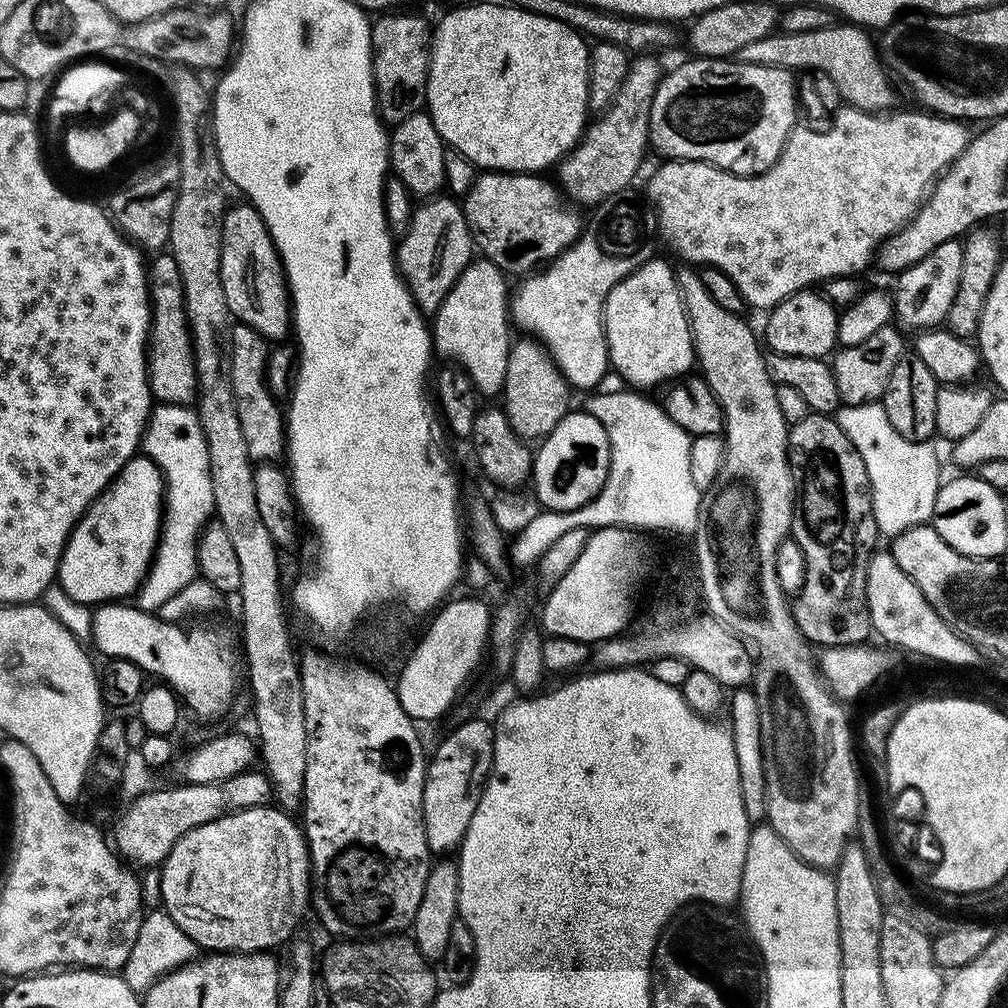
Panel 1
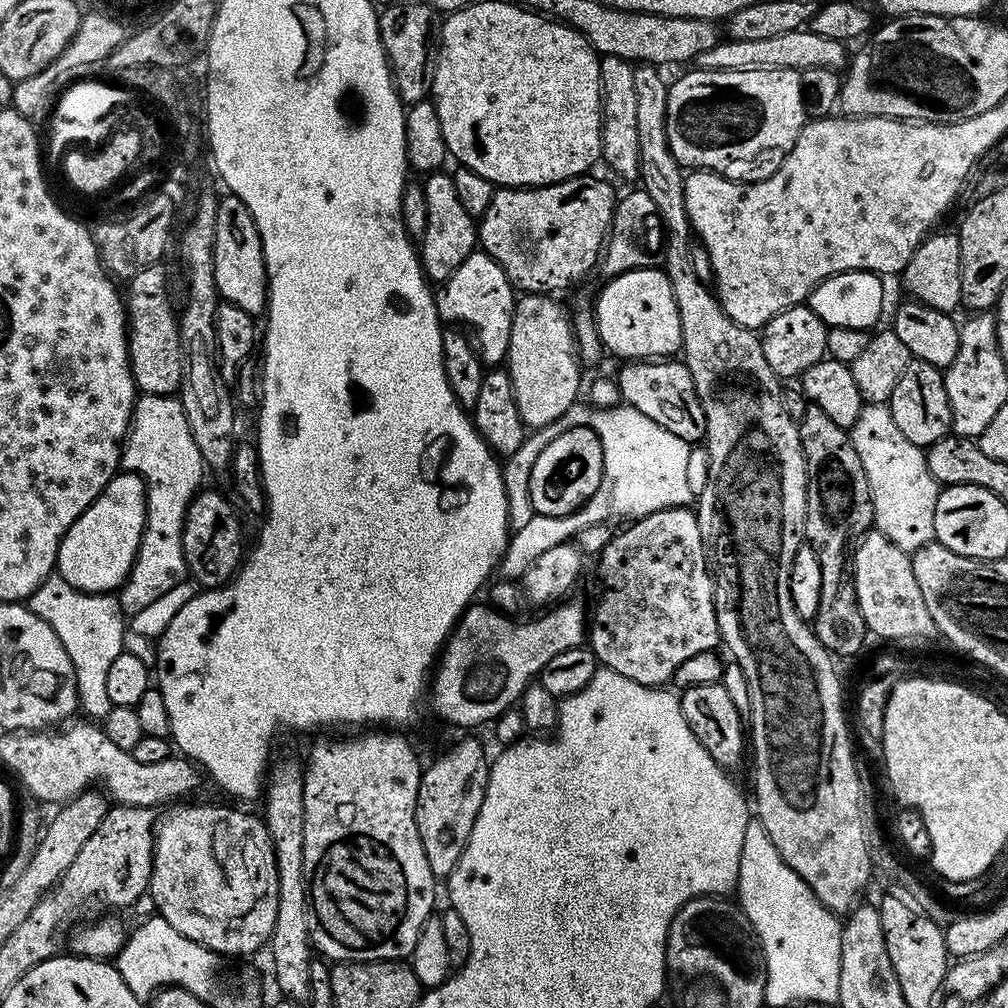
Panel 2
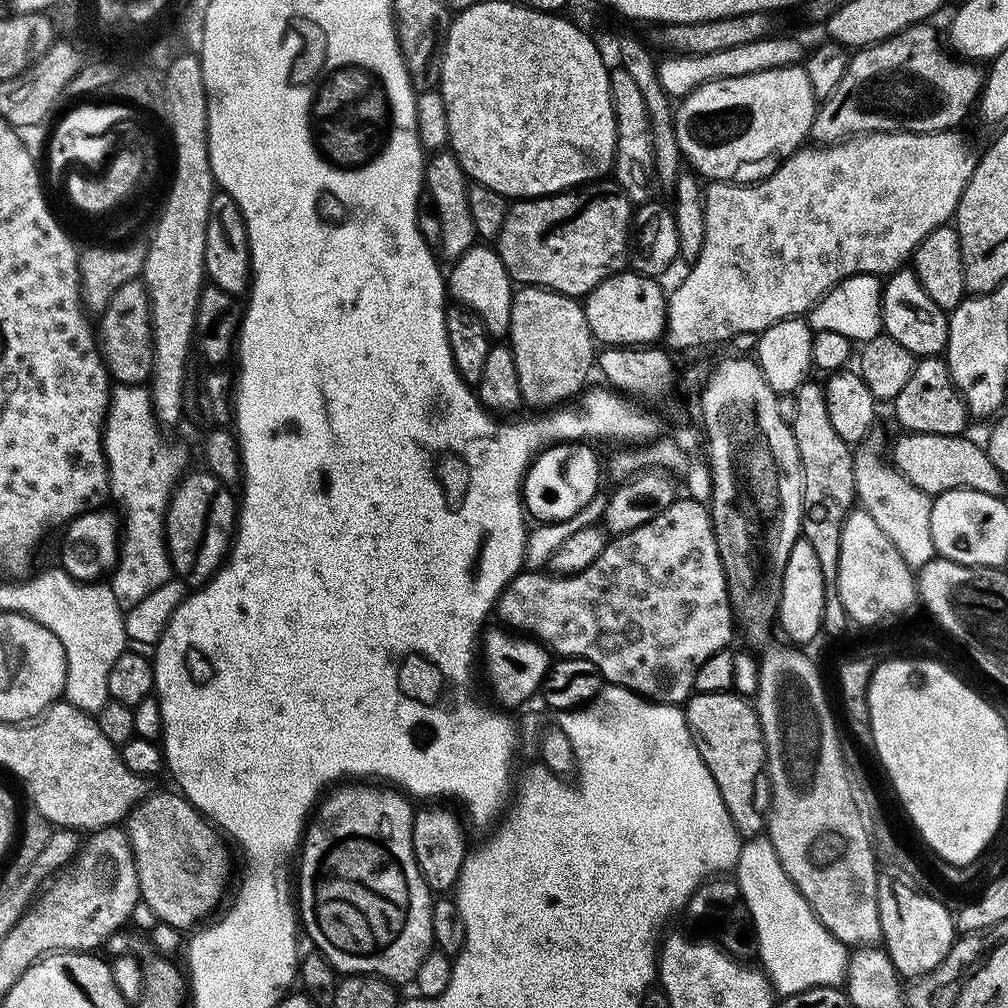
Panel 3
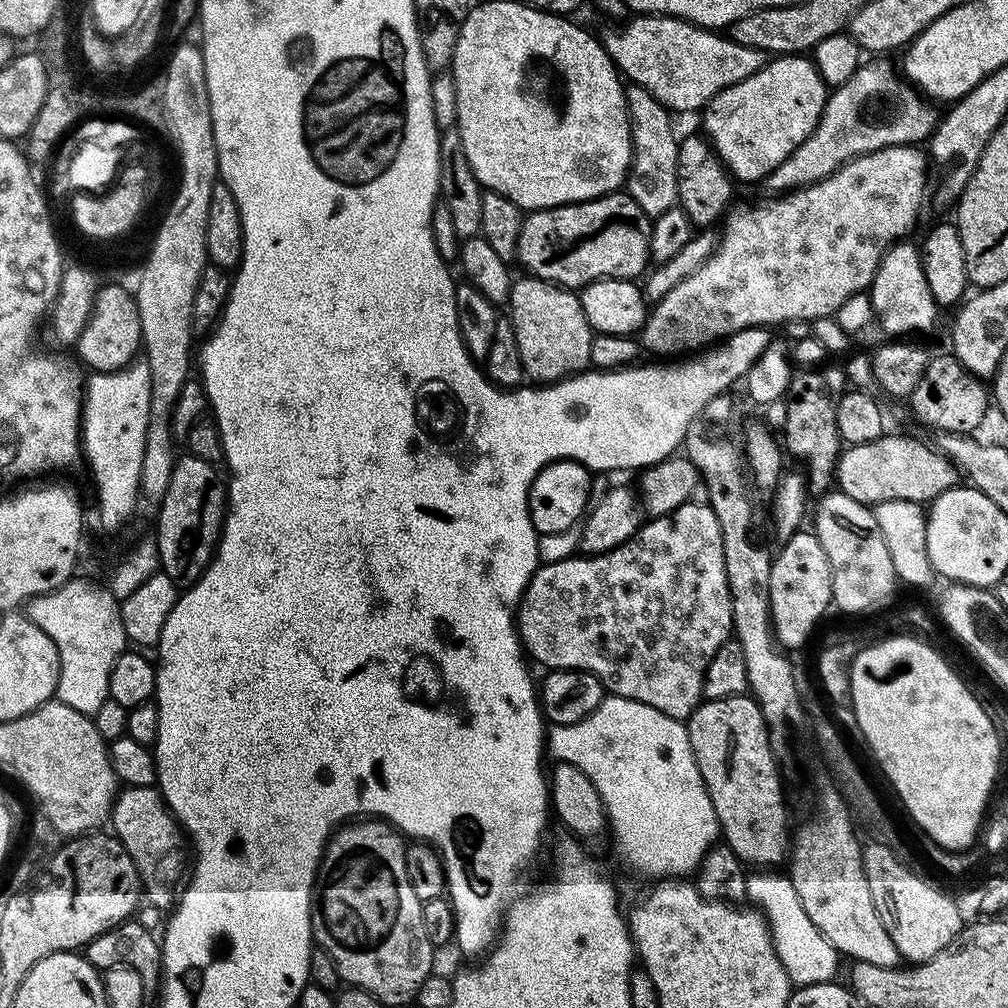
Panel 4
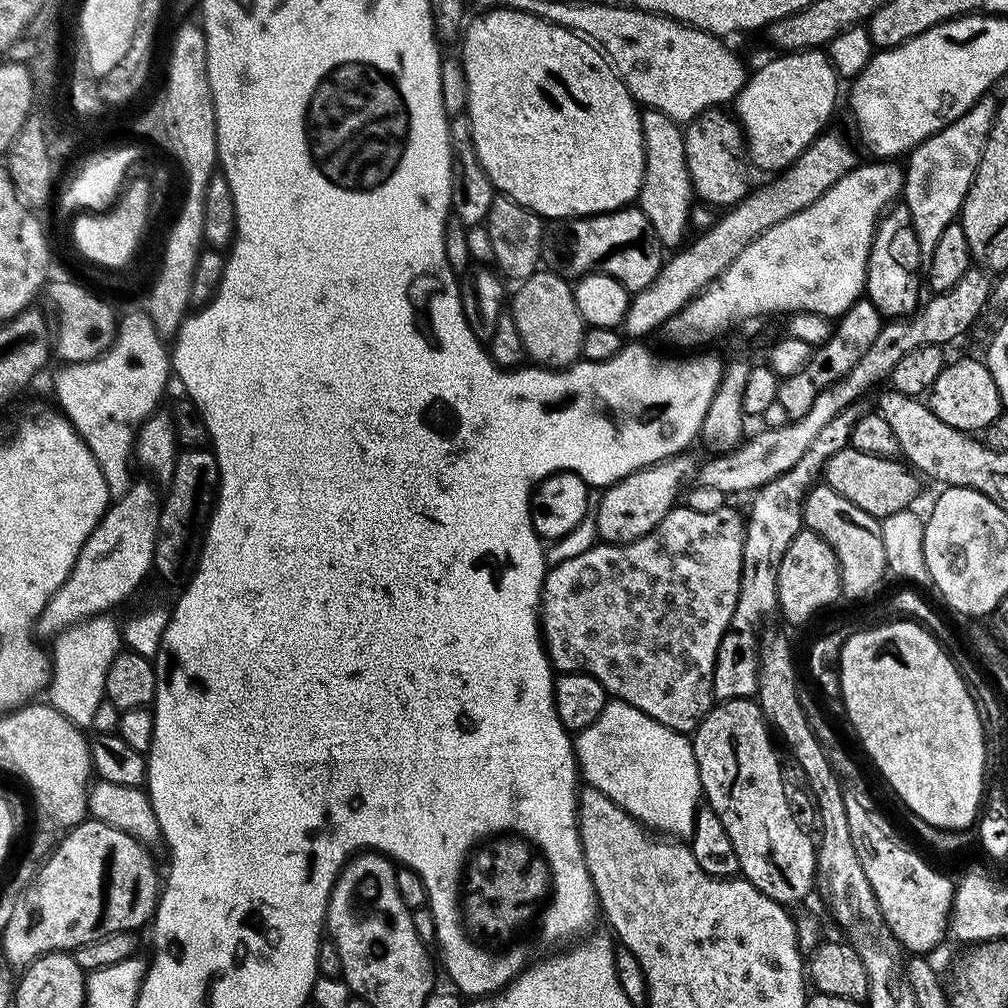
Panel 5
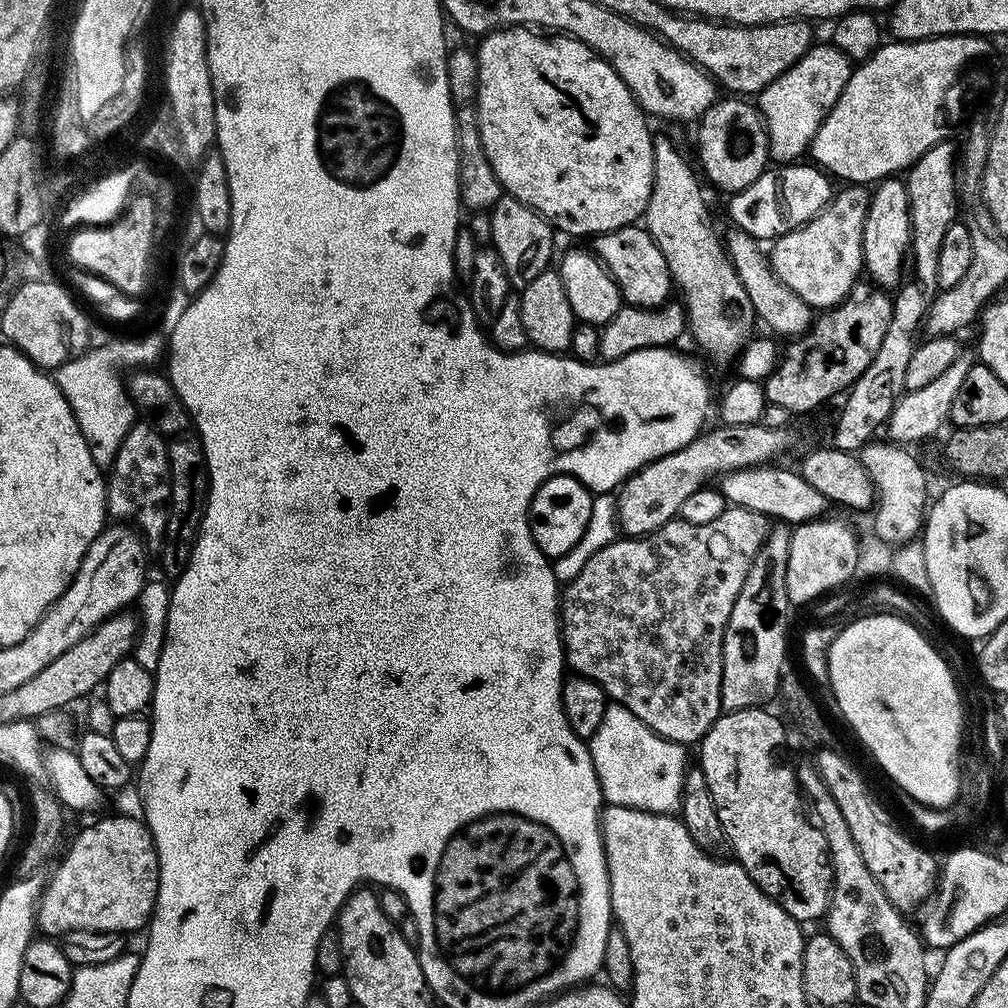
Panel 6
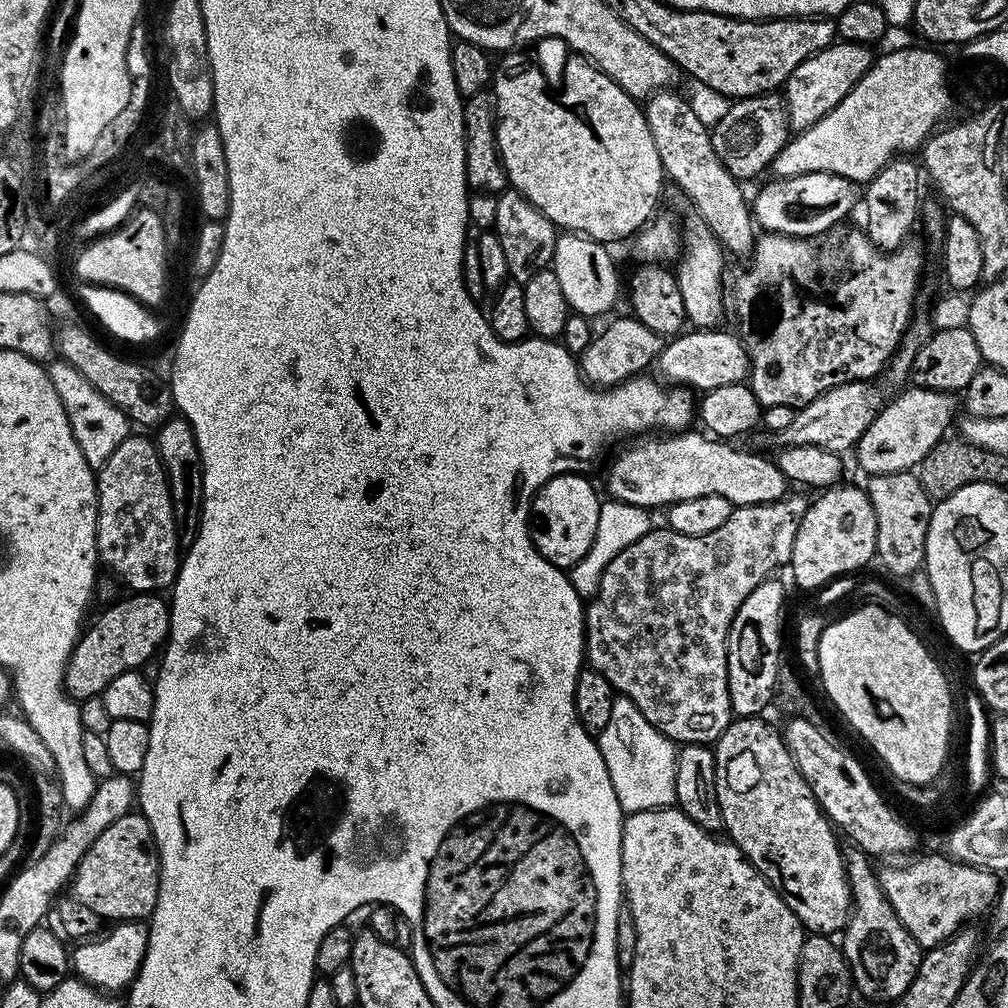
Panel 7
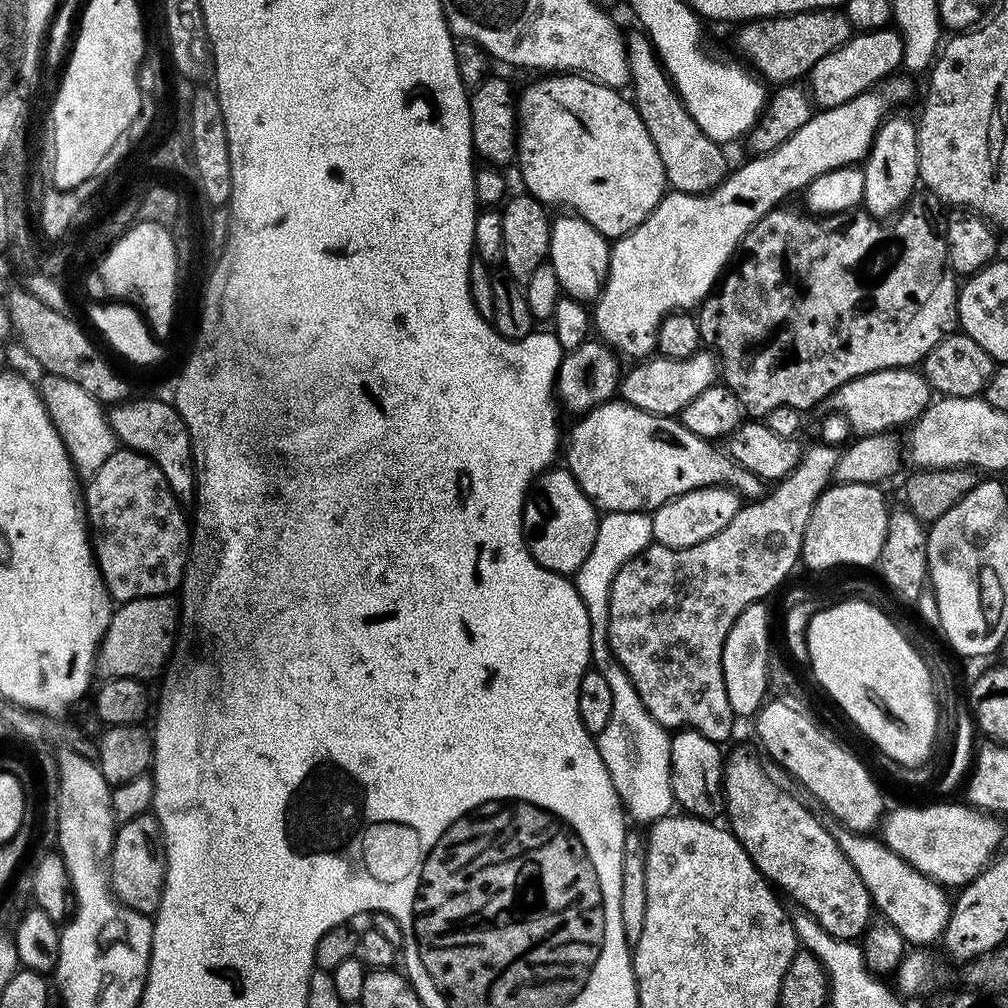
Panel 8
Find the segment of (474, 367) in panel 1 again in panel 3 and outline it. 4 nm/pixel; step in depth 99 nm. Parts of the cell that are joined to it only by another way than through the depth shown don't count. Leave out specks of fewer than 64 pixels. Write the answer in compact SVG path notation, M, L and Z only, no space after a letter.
M477 242L472 245L470 250L466 250L466 254L459 256L451 268L452 273L449 271L446 276L447 295L455 303L470 306L486 322L489 336L493 338L507 337L514 281L495 247L484 242Z

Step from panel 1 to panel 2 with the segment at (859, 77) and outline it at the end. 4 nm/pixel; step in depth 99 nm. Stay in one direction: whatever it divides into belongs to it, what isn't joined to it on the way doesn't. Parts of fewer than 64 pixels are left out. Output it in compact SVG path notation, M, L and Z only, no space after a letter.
M810 30L778 34L778 38L761 38L758 42L742 42L741 40L724 38L714 46L714 50L703 52L698 58L698 64L701 68L717 68L718 70L794 70L799 73L806 68L834 68L840 70L846 64L844 48L845 45L841 41L822 38L822 34L814 34Z

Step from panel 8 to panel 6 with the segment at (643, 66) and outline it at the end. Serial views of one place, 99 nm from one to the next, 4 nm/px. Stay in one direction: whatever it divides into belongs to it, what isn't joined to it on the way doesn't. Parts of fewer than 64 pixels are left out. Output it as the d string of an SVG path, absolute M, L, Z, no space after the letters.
M732 230L728 240L726 236L728 258L732 261L746 294L750 294L750 302L756 311L757 321L761 325L765 324L770 331L777 332L777 334L772 333L777 337L795 338L800 336L811 326L814 310L809 304L802 302L802 298L798 298L798 294L794 294L794 290L790 290L790 286L786 286L786 282L782 282L782 278L778 278L778 274L774 274L771 259L766 255L765 249L763 252L760 248L763 248L761 241L746 232Z

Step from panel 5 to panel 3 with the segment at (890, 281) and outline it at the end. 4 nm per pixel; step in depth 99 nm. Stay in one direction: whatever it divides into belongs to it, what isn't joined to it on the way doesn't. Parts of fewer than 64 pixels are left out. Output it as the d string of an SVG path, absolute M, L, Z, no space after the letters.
M905 266L883 281L881 318L887 336L894 338L894 342L901 346L906 346L912 356L940 356L948 346L948 312L939 308L934 298L926 294L922 282L918 282L911 267Z

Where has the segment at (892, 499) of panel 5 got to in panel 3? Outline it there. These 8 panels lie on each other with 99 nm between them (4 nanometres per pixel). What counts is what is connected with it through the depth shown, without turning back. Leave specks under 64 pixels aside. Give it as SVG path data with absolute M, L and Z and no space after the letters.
M904 432L892 444L892 458L890 464L892 468L900 472L920 491L924 491L931 498L942 495L943 492L950 490L958 490L965 488L966 490L974 490L982 494L990 494L991 496L1003 497L1005 473L998 470L998 466L994 466L994 462L988 456L987 451L983 447L980 448L972 440L967 440L967 435L947 436L946 434L918 434L917 432Z

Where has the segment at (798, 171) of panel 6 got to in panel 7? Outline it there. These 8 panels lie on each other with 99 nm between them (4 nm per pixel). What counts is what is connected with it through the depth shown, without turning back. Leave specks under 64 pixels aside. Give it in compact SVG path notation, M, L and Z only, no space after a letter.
M811 172L772 179L751 201L757 225L767 232L784 236L818 238L831 231L860 202L859 185L832 172Z

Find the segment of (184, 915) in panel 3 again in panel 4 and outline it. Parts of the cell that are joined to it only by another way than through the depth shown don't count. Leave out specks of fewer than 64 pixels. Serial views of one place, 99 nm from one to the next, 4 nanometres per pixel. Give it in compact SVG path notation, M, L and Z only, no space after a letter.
M125 787L123 791L117 795L112 810L110 813L110 825L112 824L111 831L114 833L116 839L122 842L122 846L128 853L130 854L130 858L134 862L134 866L138 870L138 874L140 875L140 882L142 885L143 895L146 897L147 903L148 900L153 904L156 908L165 908L165 910L171 909L173 905L175 905L178 899L178 885L181 883L180 875L185 875L186 872L186 864L184 868L184 848L186 852L186 837L184 835L183 828L180 827L180 824L176 820L176 817L173 816L172 811L168 809L168 804L165 802L164 797L160 795L159 791L155 787Z

